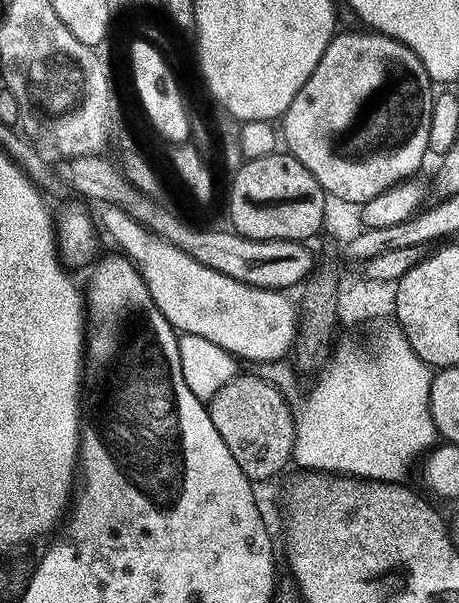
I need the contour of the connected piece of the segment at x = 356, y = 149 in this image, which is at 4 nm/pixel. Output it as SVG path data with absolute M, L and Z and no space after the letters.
M339 31L335 35L334 39L330 41L330 45L324 50L316 70L312 70L312 74L304 82L304 86L300 86L296 98L292 98L288 110L280 120L280 136L283 141L286 139L286 144L284 144L285 151L295 156L318 179L325 192L358 205L368 203L370 199L376 198L381 192L387 191L390 187L394 187L402 181L411 179L415 175L414 171L421 166L422 159L428 156L430 152L429 131L432 125L433 102L436 97L436 88L431 81L428 70L424 70L424 62L413 50L401 44L400 41L394 40L390 36L385 36L383 32L361 31Z

